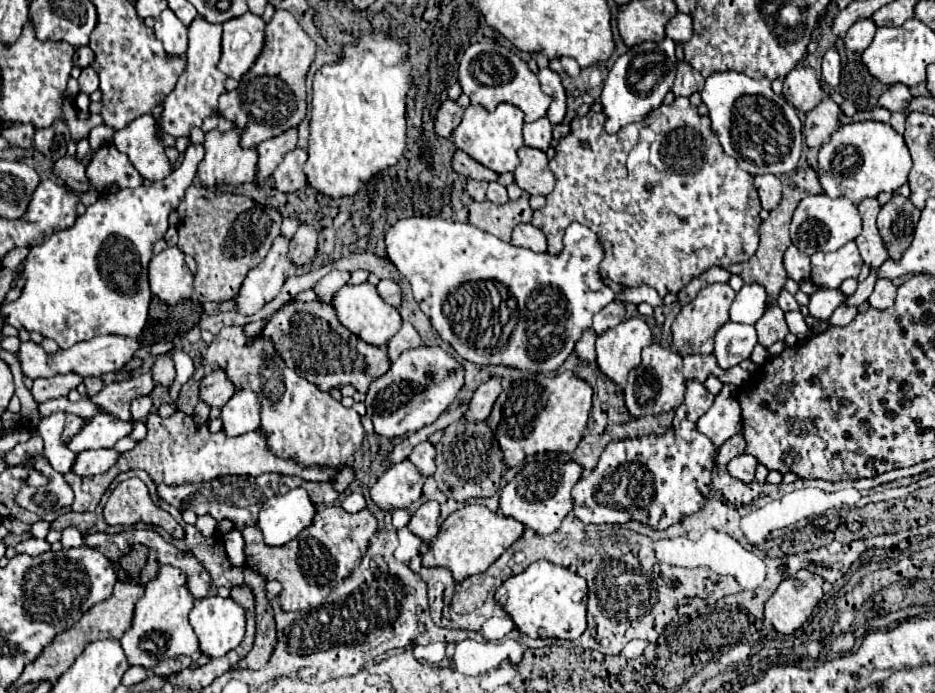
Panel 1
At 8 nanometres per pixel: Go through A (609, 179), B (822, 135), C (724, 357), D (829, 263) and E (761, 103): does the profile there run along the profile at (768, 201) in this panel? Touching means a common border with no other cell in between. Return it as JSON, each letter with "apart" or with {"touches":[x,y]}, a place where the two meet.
{"A":{"touches":[757,192]},"B":"apart","C":"apart","D":"apart","E":{"touches":[768,173]}}

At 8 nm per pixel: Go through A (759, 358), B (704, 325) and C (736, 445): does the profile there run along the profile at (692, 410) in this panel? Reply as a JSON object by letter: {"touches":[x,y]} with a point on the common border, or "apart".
{"A":"apart","B":"apart","C":"apart"}

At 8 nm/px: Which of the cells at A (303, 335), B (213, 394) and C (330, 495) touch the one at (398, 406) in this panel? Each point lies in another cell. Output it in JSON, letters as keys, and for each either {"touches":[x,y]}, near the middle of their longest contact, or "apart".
{"A":{"touches":[378,376]},"B":"apart","C":"apart"}

